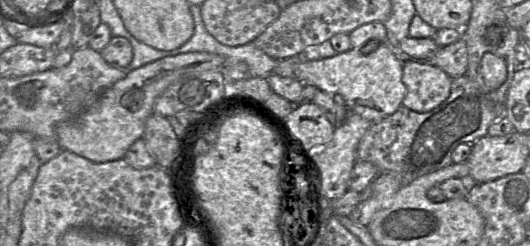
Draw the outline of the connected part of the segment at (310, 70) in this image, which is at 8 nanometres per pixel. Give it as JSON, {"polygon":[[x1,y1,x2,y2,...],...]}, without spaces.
{"polygon":[[381,43,376,50,374,50,370,54,363,54,359,51,357,48,351,48,350,50,343,52,343,53,337,53,333,57,324,58,320,60,306,60,303,58,303,55,300,57,300,62,295,65,295,73,294,78,298,79,303,84,310,84,312,86,315,86,317,89,322,90,323,92,326,92,330,95,339,94,343,97,345,101,345,105,350,113,356,113,363,118,367,119,371,123,377,123,384,118,392,115,395,113,400,106,402,106,402,100,406,94,406,88,402,82,402,68,403,68,403,62,405,59,410,59,409,57,403,57,397,50,394,50,391,48,387,43]]}

